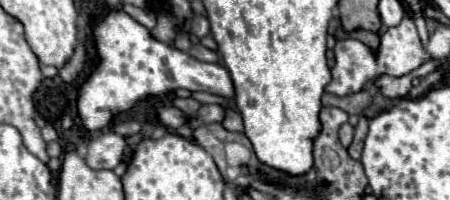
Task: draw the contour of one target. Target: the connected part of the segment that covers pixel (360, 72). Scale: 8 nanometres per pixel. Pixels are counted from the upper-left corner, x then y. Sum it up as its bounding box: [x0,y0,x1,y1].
[325,16,431,96]

